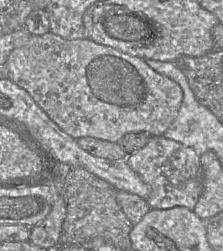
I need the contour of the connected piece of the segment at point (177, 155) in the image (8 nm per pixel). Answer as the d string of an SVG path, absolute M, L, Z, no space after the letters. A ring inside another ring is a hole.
M152 136L146 146L128 154L126 161L150 187L150 195L146 201L151 209L180 206L194 211L203 191L203 172L200 156L193 148L164 136Z

